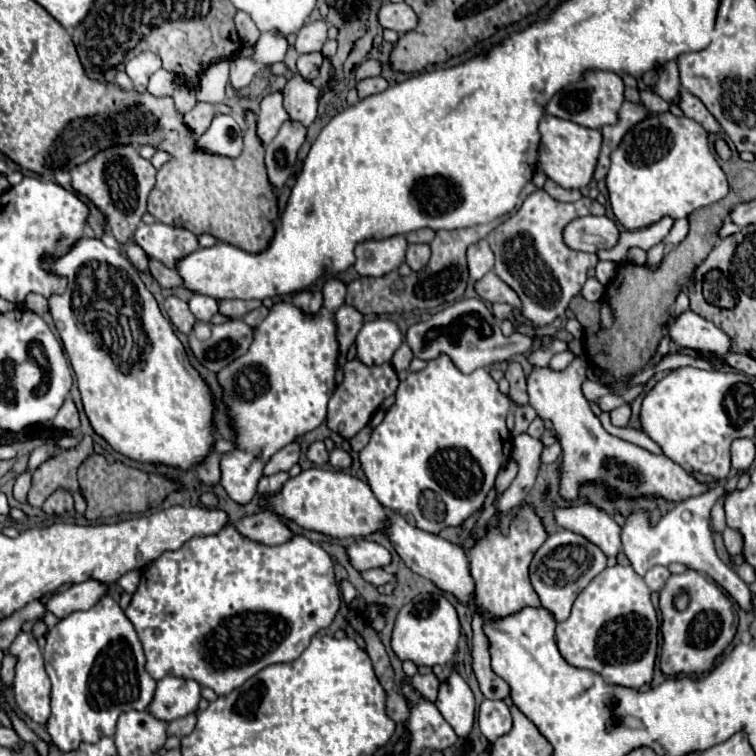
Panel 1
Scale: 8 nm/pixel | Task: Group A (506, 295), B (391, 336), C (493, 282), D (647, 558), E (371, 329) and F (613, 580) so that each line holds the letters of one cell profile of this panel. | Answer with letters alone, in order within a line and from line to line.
A C
B E
D
F

